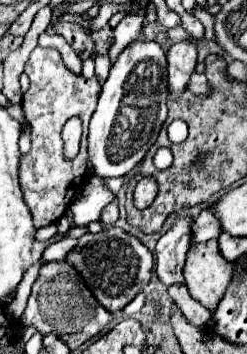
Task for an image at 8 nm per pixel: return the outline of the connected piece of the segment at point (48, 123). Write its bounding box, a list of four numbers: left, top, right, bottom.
[19,47,101,227]

